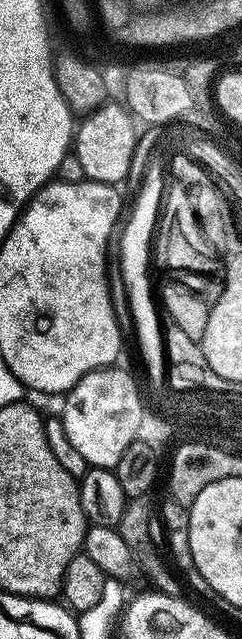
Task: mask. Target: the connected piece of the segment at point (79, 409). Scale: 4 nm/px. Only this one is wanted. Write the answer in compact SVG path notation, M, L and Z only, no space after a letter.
M119 368L94 369L62 398L61 420L65 435L69 435L69 443L85 455L88 466L97 469L114 470L121 455L125 455L125 447L136 441L145 425L144 398L139 398L134 379Z

